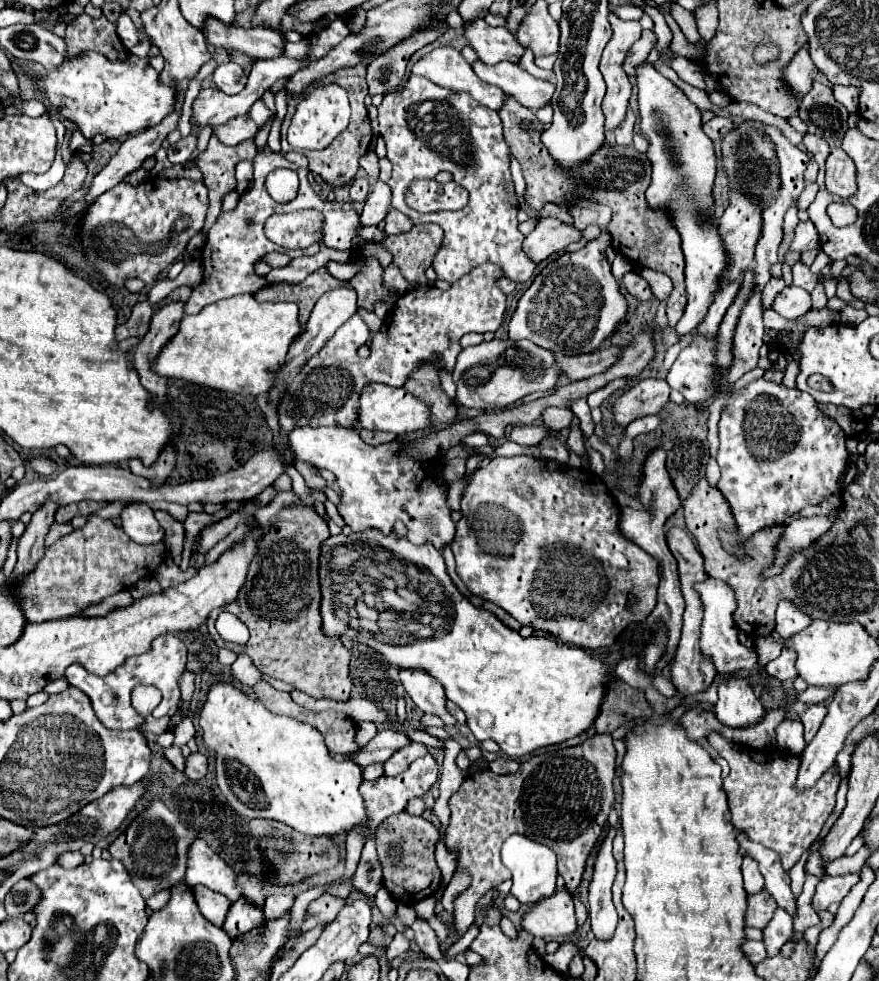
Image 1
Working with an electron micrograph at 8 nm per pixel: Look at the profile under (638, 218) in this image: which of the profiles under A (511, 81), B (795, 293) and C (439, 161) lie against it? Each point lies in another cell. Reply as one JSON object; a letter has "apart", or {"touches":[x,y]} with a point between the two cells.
{"A":{"touches":[520,103]},"B":"apart","C":{"touches":[503,134]}}

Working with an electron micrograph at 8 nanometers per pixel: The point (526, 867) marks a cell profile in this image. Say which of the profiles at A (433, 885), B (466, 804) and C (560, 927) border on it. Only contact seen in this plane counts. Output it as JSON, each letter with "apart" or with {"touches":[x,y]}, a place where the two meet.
{"A":"apart","B":{"touches":[532,840]},"C":{"touches":[541,899]}}

